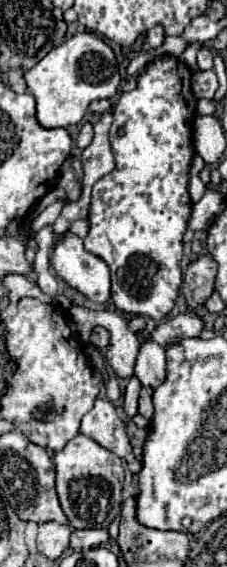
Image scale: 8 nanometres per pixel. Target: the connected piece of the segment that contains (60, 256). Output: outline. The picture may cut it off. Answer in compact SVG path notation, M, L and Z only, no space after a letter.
M71 231L63 233L61 241L53 245L51 265L71 289L87 299L95 303L105 303L109 299L109 267L103 259L85 251L83 241Z

